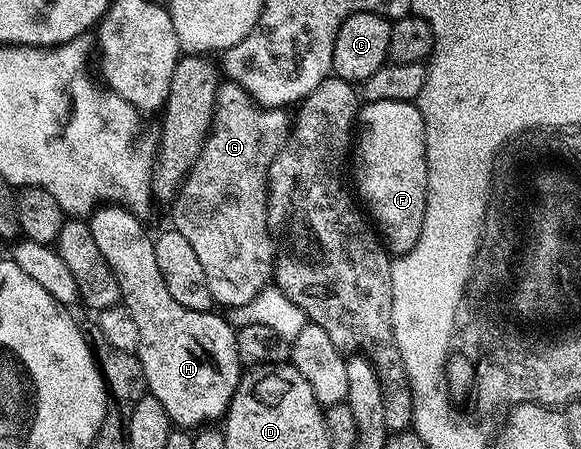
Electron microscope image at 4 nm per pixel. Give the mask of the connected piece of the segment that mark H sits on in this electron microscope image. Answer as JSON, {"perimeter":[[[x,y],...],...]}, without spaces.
{"perimeter":[[[104,205],[92,212],[88,228],[94,233],[94,241],[102,257],[106,257],[106,265],[114,269],[114,277],[118,277],[120,302],[134,317],[138,324],[138,349],[135,355],[140,359],[147,394],[158,397],[162,401],[162,409],[171,417],[173,424],[180,429],[200,429],[223,420],[228,413],[228,406],[240,384],[242,364],[238,357],[236,331],[227,318],[224,319],[212,311],[195,311],[186,309],[186,305],[178,305],[166,289],[166,281],[162,281],[162,273],[158,270],[158,257],[154,257],[154,239],[143,227],[141,220],[127,211],[125,207]]]}

